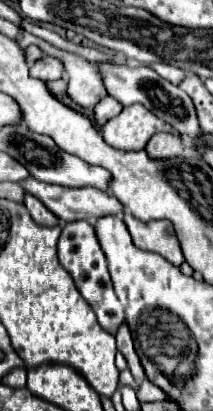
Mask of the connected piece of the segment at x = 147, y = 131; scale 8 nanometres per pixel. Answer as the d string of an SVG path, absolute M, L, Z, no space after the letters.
M132 104L122 110L120 116L112 118L104 128L104 140L120 150L144 150L148 140L156 132L174 132L172 126L164 124L156 114L150 114L142 104Z

